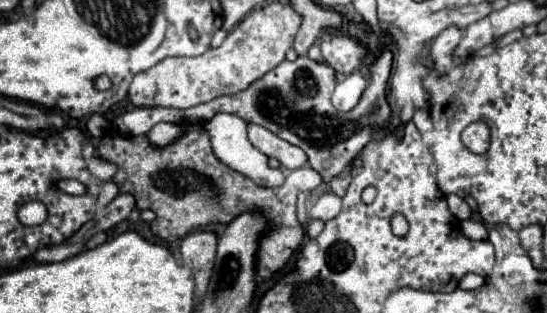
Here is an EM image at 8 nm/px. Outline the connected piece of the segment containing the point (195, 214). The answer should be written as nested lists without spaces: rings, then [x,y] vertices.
[[[199,125],[189,127],[179,141],[163,149],[153,149],[145,135],[105,135],[99,141],[97,153],[103,161],[117,165],[117,173],[111,181],[119,187],[119,193],[133,195],[139,211],[151,209],[157,215],[151,223],[151,231],[163,241],[183,239],[193,229],[211,225],[213,221],[229,221],[229,209],[259,211],[267,225],[273,225],[273,229],[267,227],[265,235],[261,237],[261,253],[255,257],[257,275],[263,279],[269,279],[275,271],[279,271],[289,261],[293,249],[299,249],[303,241],[303,227],[297,221],[295,207],[297,193],[319,187],[323,181],[313,167],[305,165],[291,171],[281,187],[259,187],[245,175],[223,165],[213,155],[209,135]]]

